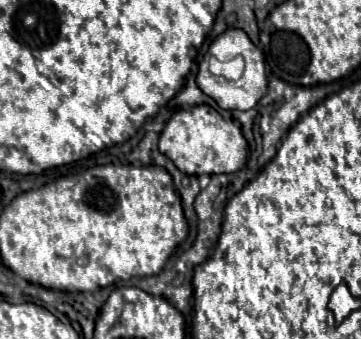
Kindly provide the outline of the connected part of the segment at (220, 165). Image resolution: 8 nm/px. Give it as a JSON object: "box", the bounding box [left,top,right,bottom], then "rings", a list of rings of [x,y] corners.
{"box":[158,105,248,175],"rings":[[[196,105],[176,111],[160,133],[158,149],[188,175],[236,173],[248,161],[248,141],[244,139],[238,123],[226,121],[210,105]]]}

